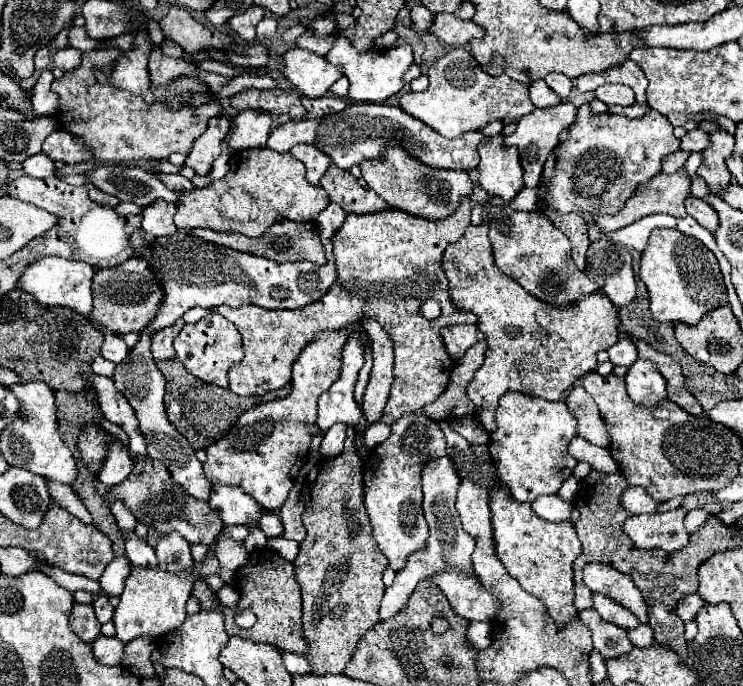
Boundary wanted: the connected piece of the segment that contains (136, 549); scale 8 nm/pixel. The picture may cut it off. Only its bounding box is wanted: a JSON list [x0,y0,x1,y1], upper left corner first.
[119,530,157,566]

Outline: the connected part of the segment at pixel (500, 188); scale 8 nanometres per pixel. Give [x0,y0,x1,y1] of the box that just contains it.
[477,134,523,202]

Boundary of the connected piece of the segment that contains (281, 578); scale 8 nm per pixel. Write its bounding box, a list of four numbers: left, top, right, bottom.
[225,548,309,654]

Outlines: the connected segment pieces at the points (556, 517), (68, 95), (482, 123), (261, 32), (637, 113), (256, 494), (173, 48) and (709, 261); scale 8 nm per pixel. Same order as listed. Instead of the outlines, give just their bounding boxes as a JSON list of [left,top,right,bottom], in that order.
[[531,496,571,522],[51,48,221,164],[399,48,535,138],[257,16,277,40],[609,104,651,118],[203,330,347,510],[160,39,184,58],[639,230,727,326]]

